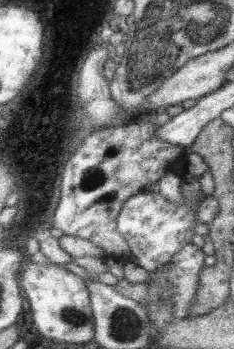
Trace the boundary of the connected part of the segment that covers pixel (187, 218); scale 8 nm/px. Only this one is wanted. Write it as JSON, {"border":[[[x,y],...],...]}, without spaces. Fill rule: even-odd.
{"border":[[[197,177],[181,178],[181,204],[172,204],[158,191],[143,189],[124,200],[116,219],[116,231],[128,244],[128,250],[135,258],[135,263],[146,271],[157,270],[167,264],[184,244],[191,243],[193,225],[198,222],[196,208],[193,206],[194,196],[201,191],[201,183]]]}

